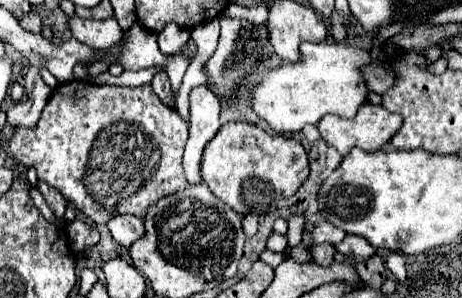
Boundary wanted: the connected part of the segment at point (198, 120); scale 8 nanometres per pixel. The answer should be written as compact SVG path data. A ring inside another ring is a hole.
M199 85L189 91L191 99L191 127L189 127L189 141L185 145L183 155L183 169L187 183L195 185L201 183L201 157L205 145L217 135L221 121L219 121L219 99L211 93L209 87Z

